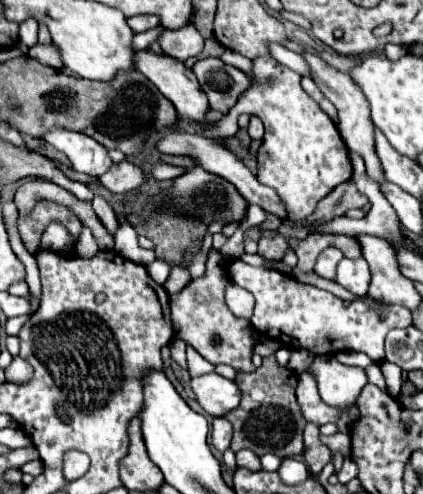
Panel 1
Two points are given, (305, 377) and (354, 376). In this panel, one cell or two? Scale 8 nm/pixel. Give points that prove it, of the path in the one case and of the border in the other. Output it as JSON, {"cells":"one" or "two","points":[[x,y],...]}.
{"cells":"two","points":[[309,370],[310,373],[314,374],[319,389],[319,396],[323,397],[325,404],[331,405],[335,408],[339,408],[340,418],[337,424]]}

